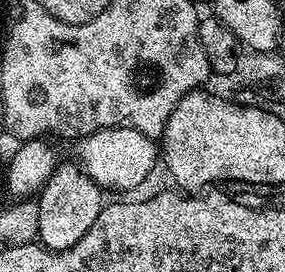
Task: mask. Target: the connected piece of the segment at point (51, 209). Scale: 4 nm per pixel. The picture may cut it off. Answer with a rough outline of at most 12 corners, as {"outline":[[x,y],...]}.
{"outline":[[58,164],[36,198],[35,233],[75,247],[107,197],[80,164]]}

